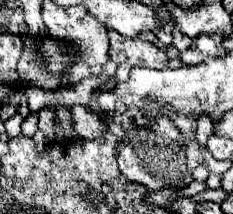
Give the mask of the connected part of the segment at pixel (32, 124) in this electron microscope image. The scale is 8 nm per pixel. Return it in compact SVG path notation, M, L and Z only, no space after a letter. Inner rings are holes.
M30 113L22 123L22 135L32 137L38 131L38 113Z

